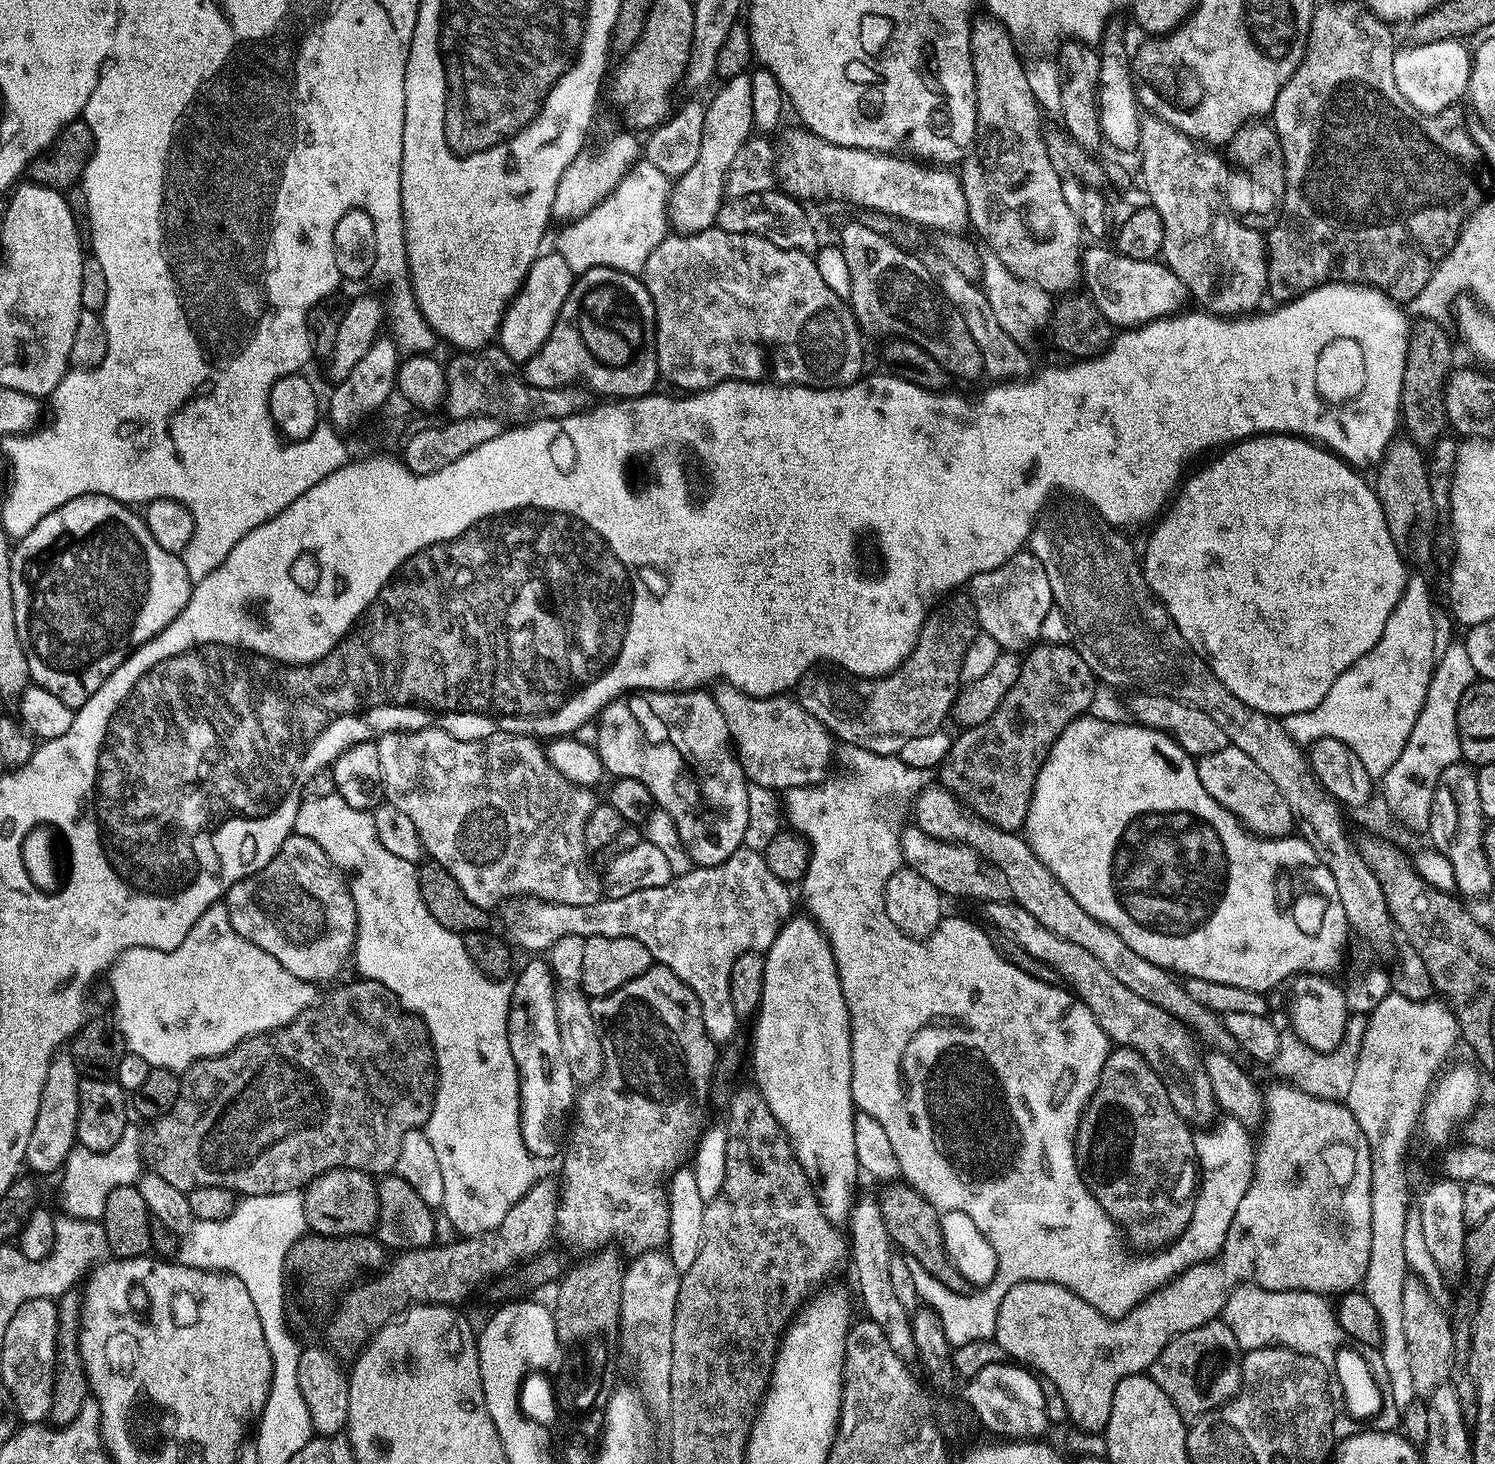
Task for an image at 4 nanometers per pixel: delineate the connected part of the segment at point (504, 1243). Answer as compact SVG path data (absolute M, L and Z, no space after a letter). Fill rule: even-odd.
M540 1178L529 1192L522 1194L519 1202L510 1206L510 1214L506 1214L496 1228L481 1232L479 1236L456 1238L460 1240L445 1248L429 1246L401 1251L393 1264L391 1261L383 1271L369 1279L372 1280L369 1284L357 1283L347 1293L344 1325L327 1329L328 1340L333 1348L331 1351L337 1357L355 1358L364 1351L365 1344L397 1314L417 1304L460 1306L475 1288L482 1287L484 1283L487 1285L511 1273L521 1262L539 1256L549 1247L548 1239L551 1241L556 1231L557 1207L557 1181Z

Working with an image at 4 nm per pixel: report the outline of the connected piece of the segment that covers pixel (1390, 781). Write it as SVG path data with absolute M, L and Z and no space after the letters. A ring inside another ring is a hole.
M1454 642L1437 659L1426 701L1419 712L1418 721L1414 724L1414 730L1407 739L1406 748L1381 779L1383 788L1380 790L1389 806L1391 817L1410 830L1422 832L1428 828L1438 778L1447 766L1457 764L1461 759L1461 743L1458 741L1457 730L1458 705L1466 690L1476 683L1477 679L1470 654L1464 644Z

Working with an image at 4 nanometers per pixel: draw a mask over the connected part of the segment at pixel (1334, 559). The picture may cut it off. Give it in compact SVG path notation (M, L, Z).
M1261 434L1259 436L1250 436L1247 440L1241 440L1231 446L1225 447L1221 452L1224 453L1221 454L1220 460L1206 465L1201 472L1196 472L1189 480L1187 477L1183 481L1182 487L1179 489L1179 492L1181 491L1180 497L1178 497L1178 492L1175 499L1171 501L1167 511L1159 517L1159 520L1161 519L1160 525L1153 530L1152 537L1149 538L1144 552L1142 548L1142 567L1144 569L1144 577L1148 583L1148 589L1164 605L1164 608L1170 614L1170 618L1178 626L1182 638L1186 638L1186 642L1190 642L1192 647L1203 655L1206 663L1212 667L1212 673L1222 681L1226 686L1226 690L1230 690L1230 694L1234 694L1234 698L1238 698L1243 704L1250 706L1254 710L1263 712L1267 717L1283 718L1290 714L1314 710L1314 706L1318 706L1318 702L1322 702L1322 698L1326 698L1326 694L1330 694L1330 686L1334 686L1336 679L1342 674L1346 674L1346 670L1350 670L1350 666L1354 666L1354 662L1358 662L1358 658L1362 658L1362 654L1366 654L1366 650L1370 650L1376 645L1378 638L1382 638L1382 630L1386 630L1386 618L1390 618L1394 606L1398 606L1398 598L1402 598L1402 594L1404 593L1404 587L1410 575L1409 569L1404 569L1406 567L1406 561L1400 555L1398 546L1394 546L1394 538L1390 538L1390 526L1388 525L1390 517L1385 508L1381 506L1379 498L1376 497L1375 487L1369 481L1367 484L1360 477L1363 475L1352 464L1345 462L1340 456L1333 454L1327 447L1321 446L1307 438L1301 438L1291 434Z

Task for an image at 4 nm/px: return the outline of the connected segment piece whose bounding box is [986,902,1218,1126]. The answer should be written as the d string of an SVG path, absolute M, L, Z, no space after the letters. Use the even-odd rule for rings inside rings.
M988 904L986 910L999 935L1014 938L1022 950L1030 950L1034 958L1046 962L1056 971L1057 977L1071 989L1076 999L1088 1007L1090 1014L1094 1014L1098 1026L1102 1026L1113 1045L1132 1048L1142 1054L1142 1058L1146 1058L1158 1078L1162 1078L1166 1094L1170 1094L1170 1102L1174 1102L1174 1110L1178 1110L1183 1120L1192 1126L1213 1123L1211 1120L1218 1113L1218 1105L1204 1065L1205 1057L1196 1049L1197 1037L1188 1025L1178 1017L1166 1014L1166 1010L1158 1010L1158 1006L1146 1002L1146 998L1138 998L1138 994L1122 986L1122 982L1118 982L1118 978L1114 978L1114 974L1110 974L1110 970L1106 970L1106 966L1094 958L1094 954L1046 930L1046 926L1042 926L1042 922L1038 922L1038 918L1034 918L1034 914L1030 914L1030 910L1020 904Z

